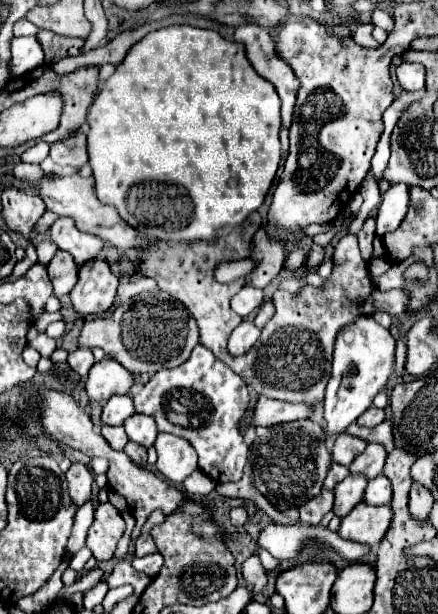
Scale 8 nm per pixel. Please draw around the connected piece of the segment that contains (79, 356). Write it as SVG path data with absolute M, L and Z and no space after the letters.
M78 347L76 351L68 353L68 365L72 367L72 371L76 371L80 377L84 377L90 371L90 367L94 365L94 355L90 349Z

